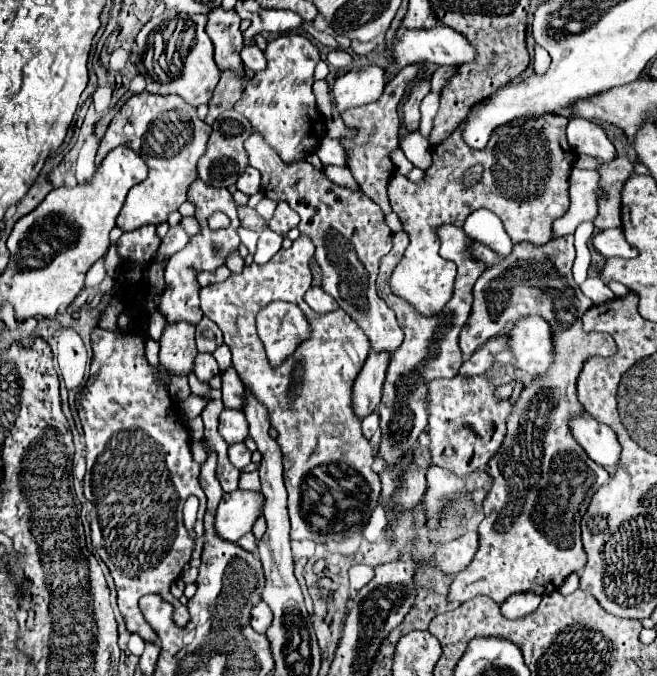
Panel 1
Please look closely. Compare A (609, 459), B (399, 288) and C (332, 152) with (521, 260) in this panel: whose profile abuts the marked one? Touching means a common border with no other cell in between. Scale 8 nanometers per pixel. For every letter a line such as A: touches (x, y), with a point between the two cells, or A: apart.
A: touches (580, 445)
B: touches (533, 242)
C: apart

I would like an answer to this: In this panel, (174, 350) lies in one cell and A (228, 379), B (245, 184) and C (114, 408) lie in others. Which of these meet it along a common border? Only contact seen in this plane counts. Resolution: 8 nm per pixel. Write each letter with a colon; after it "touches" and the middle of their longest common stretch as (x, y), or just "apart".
A: apart
B: apart
C: touches (165, 371)

